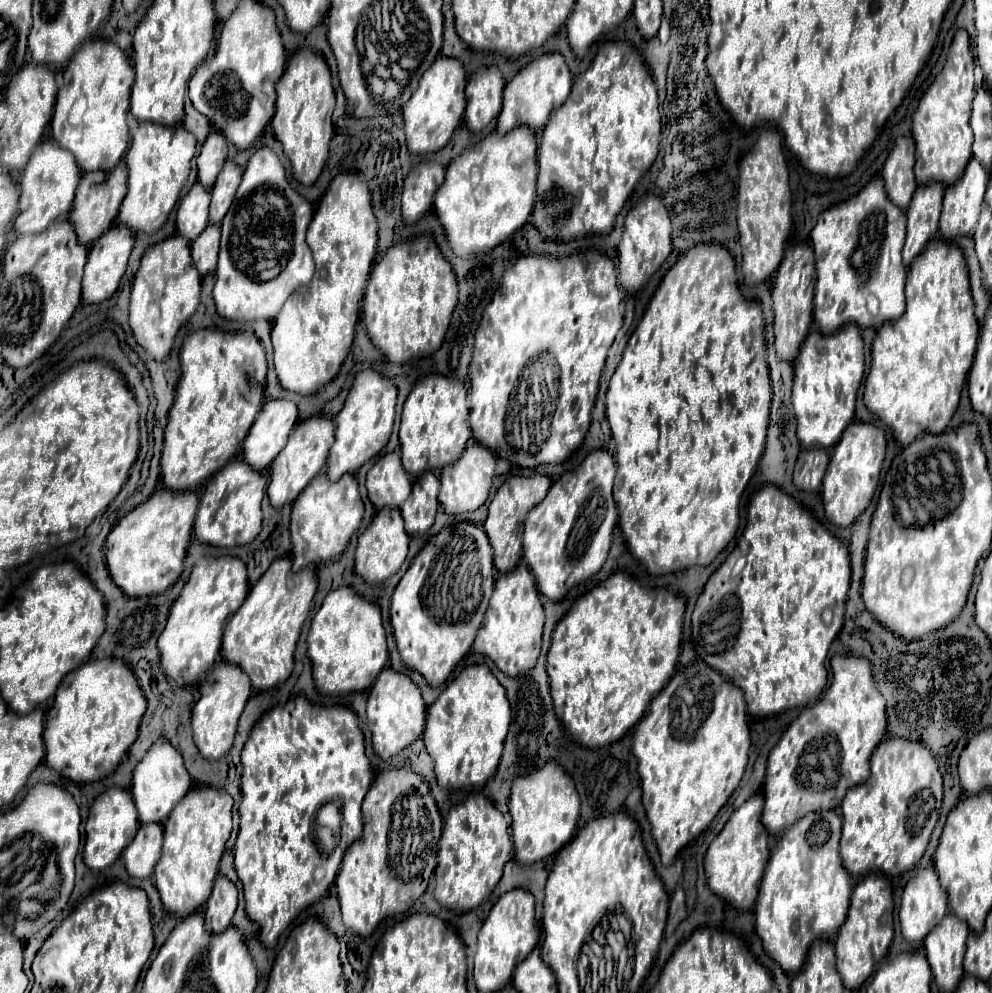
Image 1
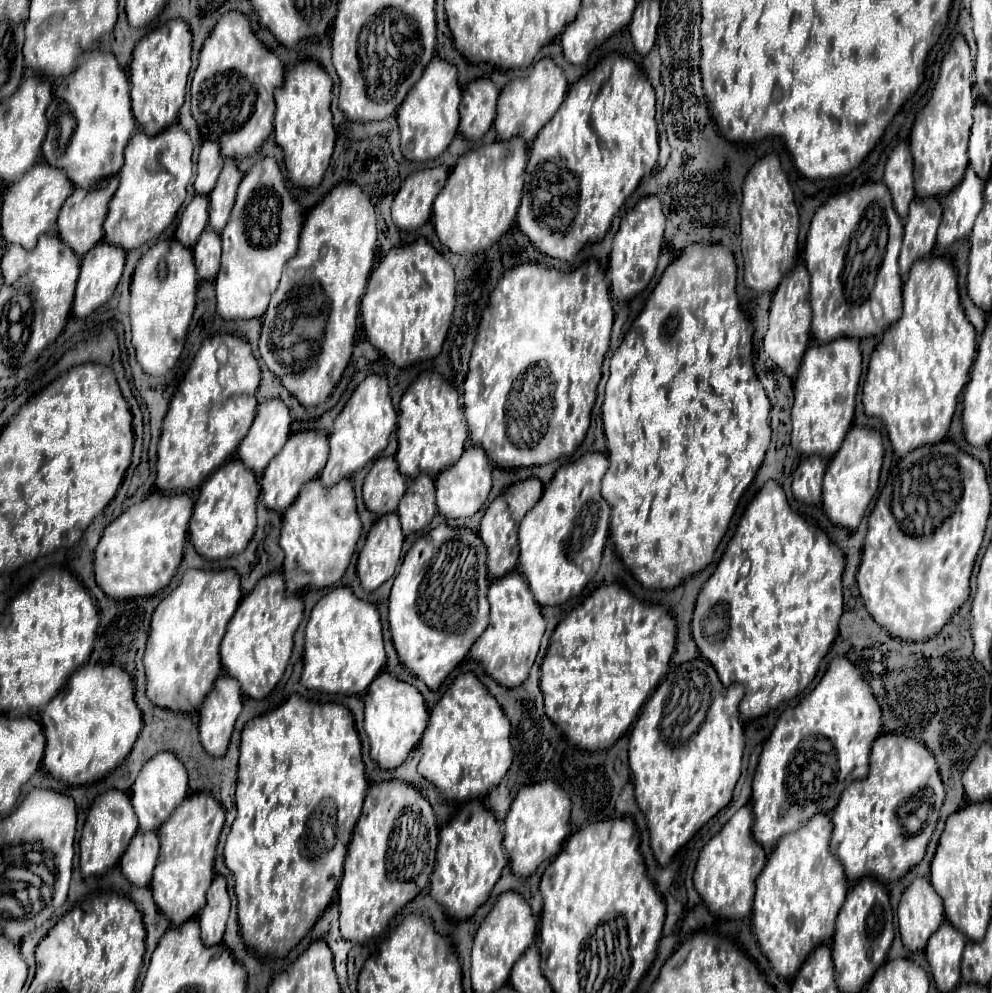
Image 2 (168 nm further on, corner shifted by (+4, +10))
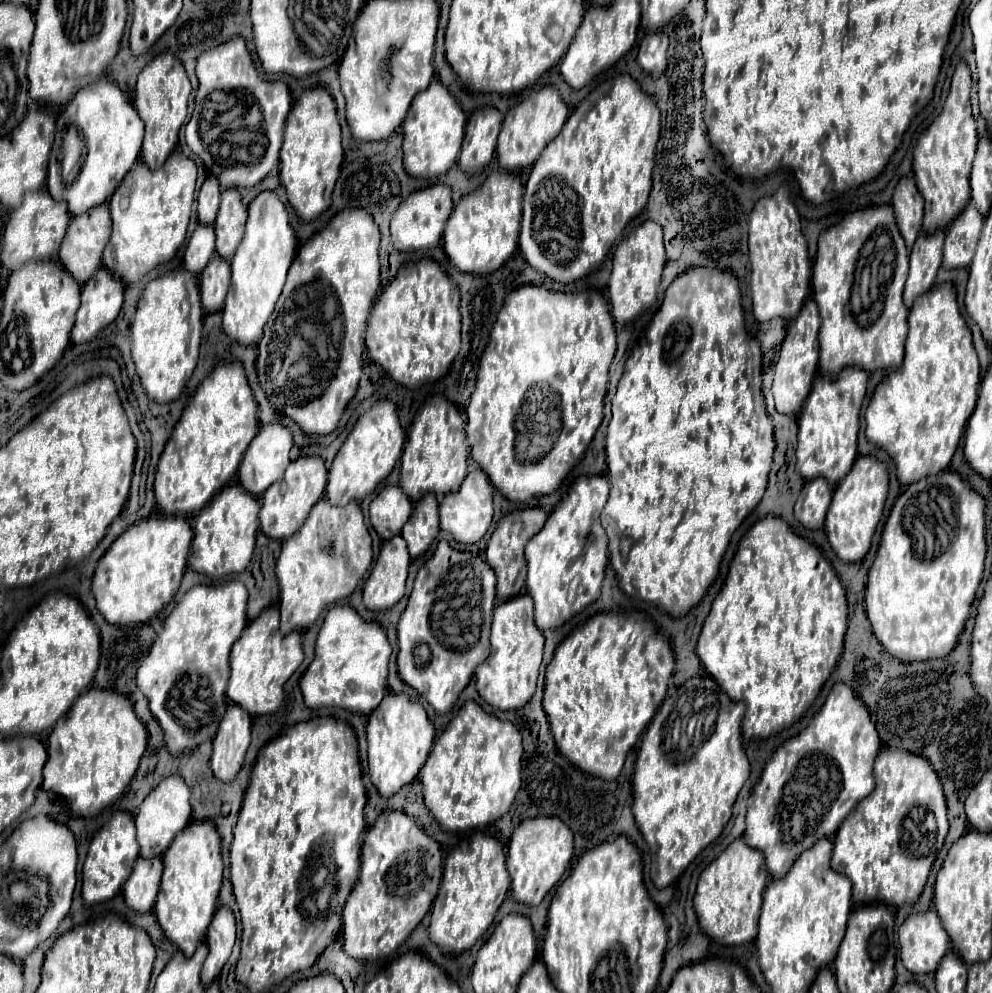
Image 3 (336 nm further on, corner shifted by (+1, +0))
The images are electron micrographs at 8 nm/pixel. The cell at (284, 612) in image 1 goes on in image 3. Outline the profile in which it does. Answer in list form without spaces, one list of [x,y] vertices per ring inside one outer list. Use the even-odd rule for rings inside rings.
[[[276,606],[266,608],[264,612],[260,612],[260,616],[256,616],[246,628],[244,634],[238,638],[238,642],[232,646],[230,652],[230,680],[228,680],[228,690],[226,696],[244,706],[244,710],[248,710],[250,714],[272,714],[280,708],[282,700],[284,700],[284,684],[286,680],[296,672],[296,668],[302,664],[302,634],[298,630],[292,630],[290,634],[282,634],[278,628],[280,622],[280,614]]]

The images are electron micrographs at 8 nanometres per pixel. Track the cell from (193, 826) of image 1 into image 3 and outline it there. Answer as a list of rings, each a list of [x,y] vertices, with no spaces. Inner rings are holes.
[[[192,820],[162,854],[164,874],[160,892],[156,896],[154,914],[166,938],[174,942],[184,956],[192,956],[196,946],[204,942],[206,928],[218,906],[218,892],[222,886],[222,856],[220,834],[212,820]]]

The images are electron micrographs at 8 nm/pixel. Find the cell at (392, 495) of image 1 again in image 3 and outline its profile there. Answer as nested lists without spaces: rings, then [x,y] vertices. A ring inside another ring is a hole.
[[[388,484],[370,502],[370,522],[382,540],[400,534],[404,522],[412,514],[412,500],[406,498],[400,486]]]

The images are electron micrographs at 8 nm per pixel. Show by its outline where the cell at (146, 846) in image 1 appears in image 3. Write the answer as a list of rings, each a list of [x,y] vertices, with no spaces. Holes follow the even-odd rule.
[[[138,858],[128,882],[124,884],[124,900],[136,912],[148,912],[154,906],[160,890],[162,860],[160,858]]]

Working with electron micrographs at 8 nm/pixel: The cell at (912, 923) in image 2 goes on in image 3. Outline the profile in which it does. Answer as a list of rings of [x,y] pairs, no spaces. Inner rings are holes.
[[[928,908],[924,912],[918,914],[910,914],[902,926],[898,928],[898,942],[900,942],[900,958],[904,962],[904,966],[912,972],[912,974],[926,974],[926,972],[934,972],[940,958],[950,950],[950,938],[948,932],[944,930],[938,914],[934,908]]]

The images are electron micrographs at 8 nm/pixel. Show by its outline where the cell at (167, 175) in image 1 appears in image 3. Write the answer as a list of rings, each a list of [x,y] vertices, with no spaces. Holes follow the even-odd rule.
[[[172,152],[158,170],[150,170],[146,162],[134,164],[110,200],[112,236],[104,248],[102,264],[112,270],[112,274],[120,276],[126,284],[132,284],[176,254],[186,238],[196,176],[198,168],[194,160],[180,152]]]

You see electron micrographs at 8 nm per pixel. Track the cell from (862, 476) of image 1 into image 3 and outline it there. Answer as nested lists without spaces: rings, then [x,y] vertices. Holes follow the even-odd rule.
[[[858,456],[844,482],[834,490],[834,498],[826,516],[826,534],[832,550],[844,562],[858,562],[870,548],[872,534],[882,518],[888,496],[888,468],[874,456]]]

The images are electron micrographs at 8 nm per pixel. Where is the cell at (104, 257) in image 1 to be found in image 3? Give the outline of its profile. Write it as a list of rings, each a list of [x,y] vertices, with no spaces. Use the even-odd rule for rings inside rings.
[[[104,266],[82,286],[82,304],[72,328],[72,342],[92,340],[120,312],[124,282],[112,276]]]

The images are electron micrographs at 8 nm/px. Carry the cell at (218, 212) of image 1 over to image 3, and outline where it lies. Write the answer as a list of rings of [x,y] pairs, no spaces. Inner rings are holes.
[[[238,188],[224,190],[218,216],[214,220],[216,228],[216,252],[230,260],[236,252],[236,246],[240,244],[240,238],[244,234],[244,222],[246,222],[246,206],[242,204]]]

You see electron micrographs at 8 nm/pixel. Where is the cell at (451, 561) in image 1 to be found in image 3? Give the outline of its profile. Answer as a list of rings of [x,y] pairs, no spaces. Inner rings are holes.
[[[446,540],[438,542],[434,554],[424,562],[424,566],[420,566],[414,578],[412,594],[398,622],[398,674],[408,686],[412,686],[422,698],[426,698],[438,714],[448,712],[456,704],[458,694],[470,682],[474,668],[484,662],[490,652],[488,636],[496,602],[494,586],[496,576],[480,556],[454,550],[448,546]]]

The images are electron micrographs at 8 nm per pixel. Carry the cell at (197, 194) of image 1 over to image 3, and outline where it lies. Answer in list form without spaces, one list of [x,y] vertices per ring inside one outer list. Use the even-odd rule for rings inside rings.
[[[198,224],[184,250],[186,270],[192,274],[200,274],[200,270],[204,270],[212,254],[214,254],[214,226]]]

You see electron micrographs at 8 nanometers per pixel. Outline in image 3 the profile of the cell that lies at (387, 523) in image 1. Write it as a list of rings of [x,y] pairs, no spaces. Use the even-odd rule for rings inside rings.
[[[400,534],[382,544],[378,560],[364,584],[364,604],[368,610],[392,608],[404,596],[408,564],[410,554]]]

